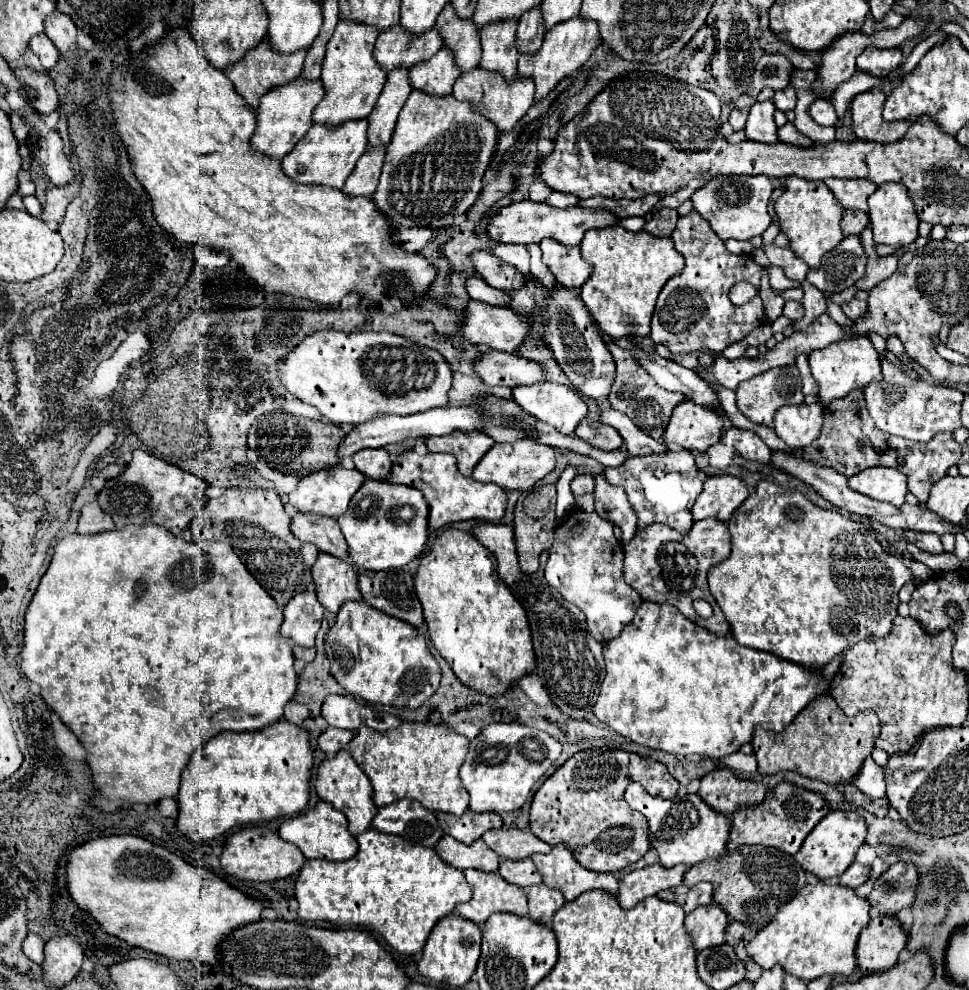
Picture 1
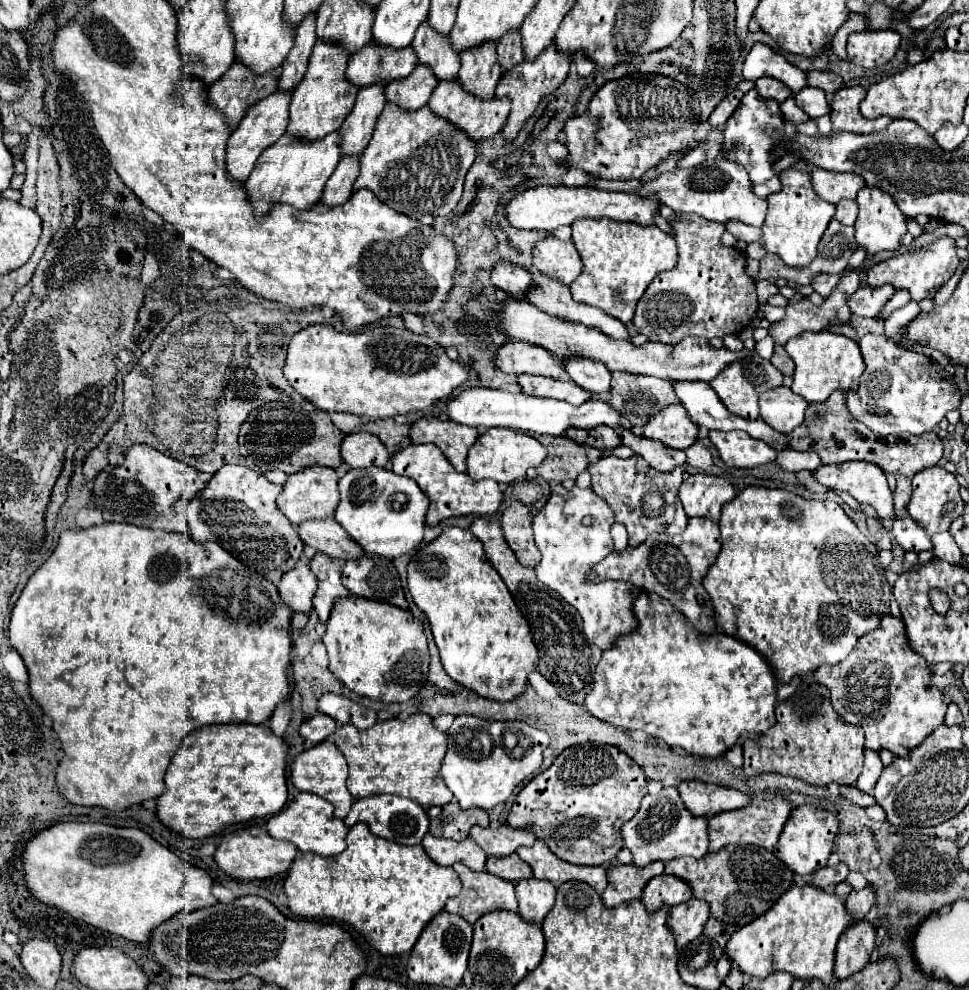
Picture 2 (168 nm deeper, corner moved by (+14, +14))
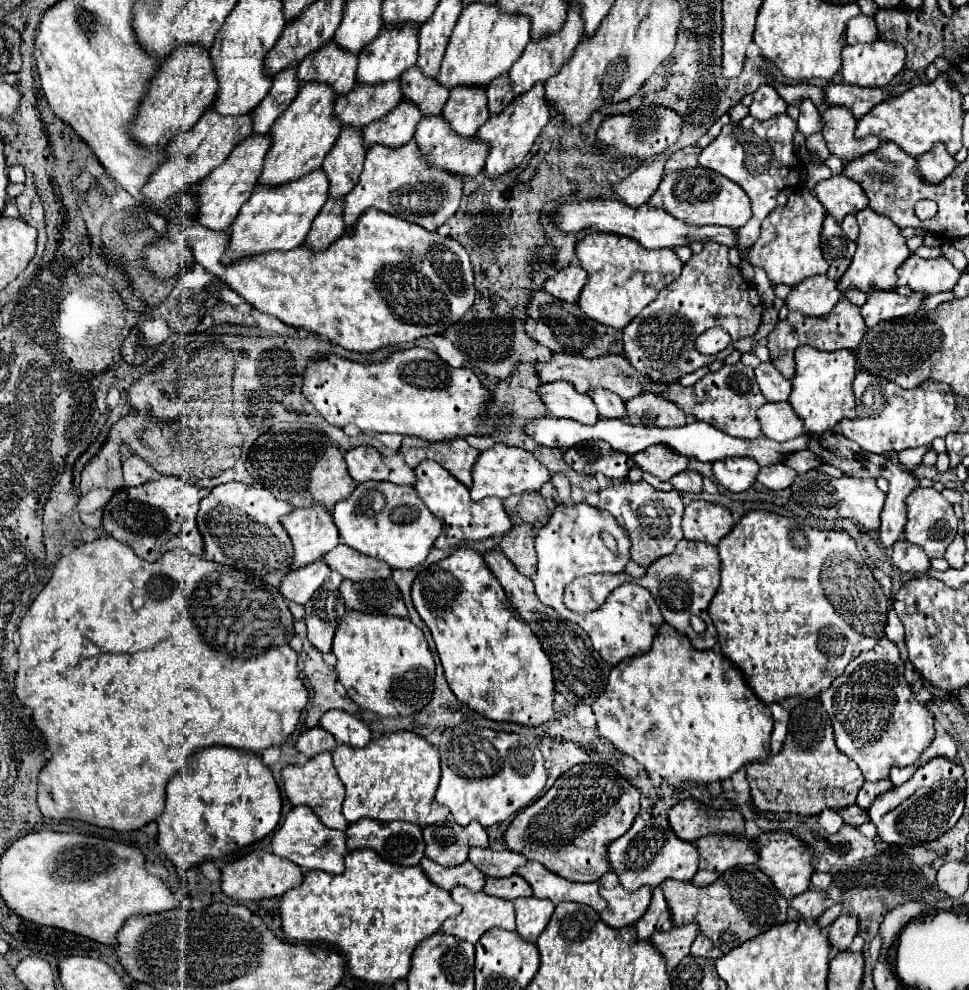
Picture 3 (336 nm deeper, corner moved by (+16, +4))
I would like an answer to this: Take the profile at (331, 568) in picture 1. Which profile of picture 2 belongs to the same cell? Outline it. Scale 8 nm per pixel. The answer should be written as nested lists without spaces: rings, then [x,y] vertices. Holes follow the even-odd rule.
[[[318,552],[318,554],[314,554],[310,558],[308,566],[314,572],[314,576],[318,578],[318,590],[314,594],[314,610],[318,612],[320,620],[326,622],[334,600],[340,598],[340,596],[348,596],[350,594],[346,590],[346,586],[342,584],[342,580],[340,580],[342,562]]]

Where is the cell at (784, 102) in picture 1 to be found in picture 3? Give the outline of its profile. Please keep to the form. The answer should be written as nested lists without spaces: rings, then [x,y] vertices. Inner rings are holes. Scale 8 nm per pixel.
[[[762,84],[754,92],[754,100],[750,104],[750,114],[756,120],[770,120],[772,116],[786,112],[786,106],[788,104],[784,104],[784,100],[780,98],[780,94],[776,92],[774,86]]]

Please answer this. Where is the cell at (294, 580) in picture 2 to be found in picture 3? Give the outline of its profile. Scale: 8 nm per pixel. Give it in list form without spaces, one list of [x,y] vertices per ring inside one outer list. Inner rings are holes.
[[[316,562],[316,564],[308,564],[304,568],[298,568],[294,572],[290,572],[282,586],[280,592],[284,594],[286,600],[298,602],[298,604],[306,604],[312,594],[330,578],[330,568],[326,562]]]

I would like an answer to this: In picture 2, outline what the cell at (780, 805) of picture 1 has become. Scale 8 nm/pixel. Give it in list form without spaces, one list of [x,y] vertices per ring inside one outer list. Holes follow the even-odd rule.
[[[772,796],[762,800],[752,800],[742,810],[730,810],[716,814],[708,820],[708,832],[710,832],[710,852],[718,852],[726,844],[756,844],[764,846],[766,850],[772,850],[782,834],[782,826],[788,822],[790,814],[794,810],[794,804],[786,800],[784,796]]]

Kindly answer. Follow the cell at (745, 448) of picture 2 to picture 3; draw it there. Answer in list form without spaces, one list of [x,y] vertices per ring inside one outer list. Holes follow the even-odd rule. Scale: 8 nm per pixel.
[[[744,458],[718,460],[712,468],[716,482],[722,484],[730,492],[748,490],[756,482],[758,470],[760,466],[756,464],[756,460],[744,460]]]

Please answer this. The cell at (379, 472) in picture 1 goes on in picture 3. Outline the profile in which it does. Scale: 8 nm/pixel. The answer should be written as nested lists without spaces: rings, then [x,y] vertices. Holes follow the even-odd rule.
[[[358,446],[358,448],[352,448],[344,454],[346,458],[346,464],[348,464],[348,472],[350,476],[362,484],[362,482],[368,482],[368,480],[388,480],[388,466],[382,462],[382,456],[376,448],[372,446]]]

